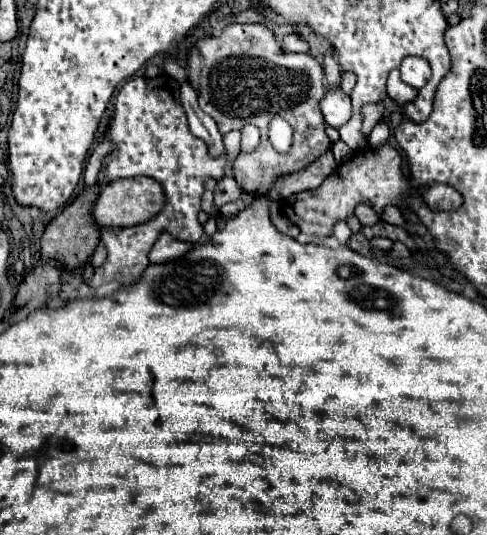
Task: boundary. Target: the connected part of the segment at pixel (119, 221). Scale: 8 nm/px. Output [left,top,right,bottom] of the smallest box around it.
[93,177,165,227]

